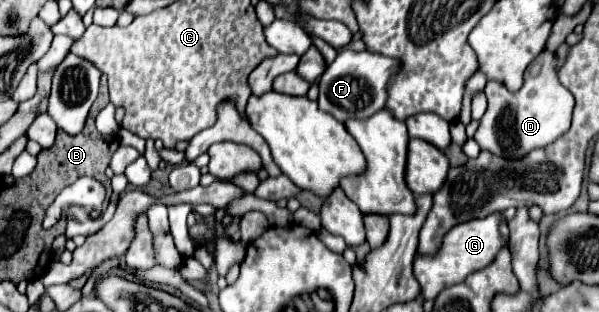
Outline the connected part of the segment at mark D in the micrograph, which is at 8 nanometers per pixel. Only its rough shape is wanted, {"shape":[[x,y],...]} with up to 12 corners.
{"shape":[[546,49],[510,93],[486,83],[474,141],[508,159],[570,129],[574,97]]}

